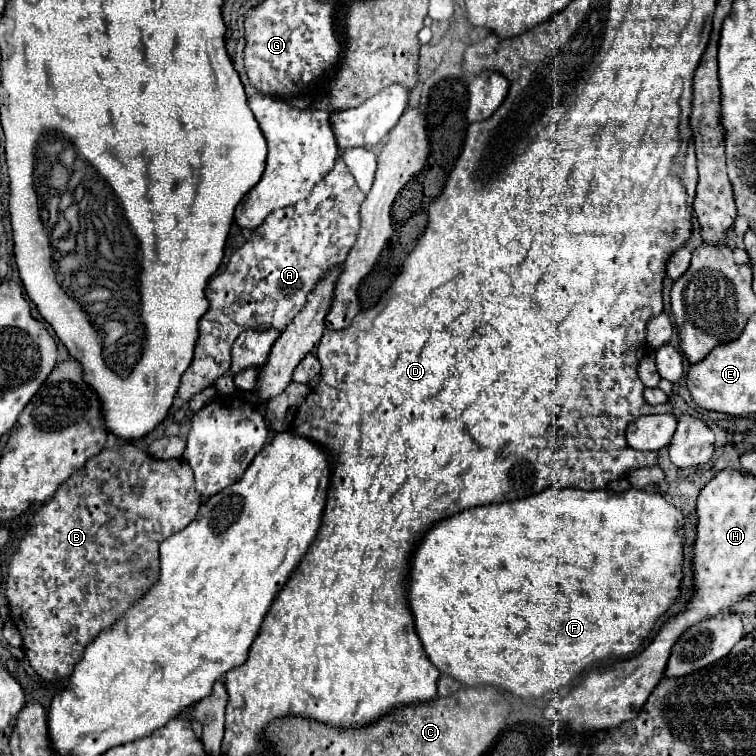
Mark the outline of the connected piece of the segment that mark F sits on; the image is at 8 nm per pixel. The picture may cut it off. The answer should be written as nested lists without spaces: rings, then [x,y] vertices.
[[[545,488],[535,496],[523,500],[485,504],[479,508],[467,508],[455,516],[437,520],[427,528],[423,538],[415,544],[413,560],[409,556],[407,570],[407,604],[413,612],[413,622],[417,636],[429,656],[429,660],[447,676],[459,680],[465,686],[483,686],[491,684],[501,690],[507,690],[519,698],[539,698],[557,688],[563,688],[573,682],[587,666],[609,656],[623,658],[639,650],[639,644],[653,630],[655,620],[669,608],[677,596],[679,582],[683,578],[681,560],[683,560],[683,514],[671,506],[659,492],[647,492],[629,488],[625,492],[615,492],[611,488],[585,492],[581,488]]]

